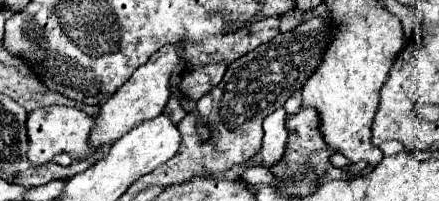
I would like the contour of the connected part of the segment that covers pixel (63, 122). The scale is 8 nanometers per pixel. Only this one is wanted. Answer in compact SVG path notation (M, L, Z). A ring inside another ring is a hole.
M49 106L49 108L33 110L27 118L27 134L31 140L31 146L29 146L31 162L35 162L37 166L47 160L53 160L53 156L61 152L67 152L73 160L91 158L95 152L101 150L101 148L93 148L89 142L93 126L95 126L95 116L89 116L83 110L77 110L71 106Z

